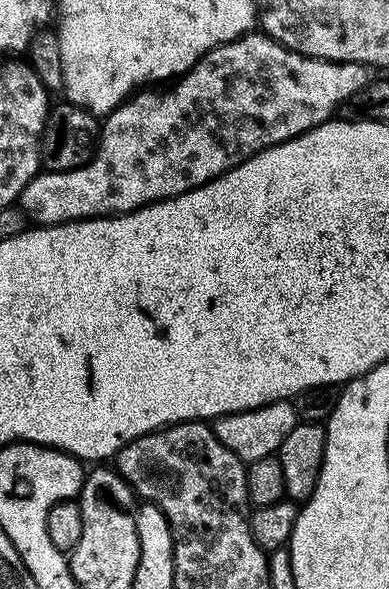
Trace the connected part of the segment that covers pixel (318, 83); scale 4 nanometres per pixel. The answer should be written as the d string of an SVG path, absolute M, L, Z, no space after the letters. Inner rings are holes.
M249 32L232 42L221 46L215 46L205 58L201 58L187 74L179 80L173 81L168 91L156 90L160 88L148 88L143 92L136 92L127 100L120 103L111 114L103 119L100 128L100 142L96 146L96 155L85 166L79 166L73 170L48 170L37 174L30 184L20 194L18 205L33 223L41 226L57 226L63 222L80 222L83 218L111 218L113 214L129 214L131 210L137 210L148 206L151 202L162 202L166 198L177 198L180 194L190 192L210 180L214 180L220 174L225 174L233 166L242 164L250 156L254 156L260 150L282 144L286 140L305 134L310 128L329 121L332 114L344 101L355 99L358 91L363 90L370 81L370 70L367 66L359 66L353 62L324 62L321 58L308 58L296 50L288 50L282 44L269 38L263 32Z

